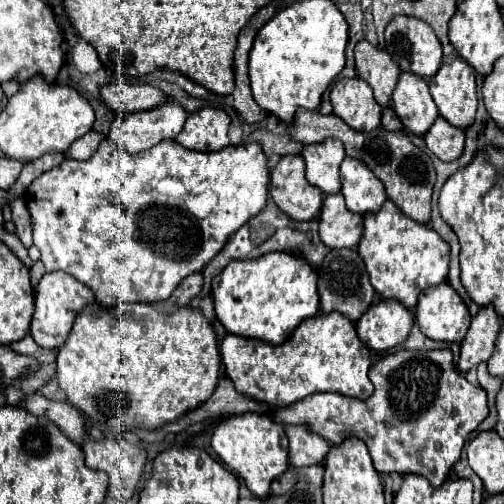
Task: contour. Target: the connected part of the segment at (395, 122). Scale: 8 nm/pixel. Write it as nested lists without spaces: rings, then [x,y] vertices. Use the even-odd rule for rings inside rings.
[[[386,106],[382,110],[382,128],[386,128],[386,130],[402,130],[402,122],[398,120],[398,116],[394,114],[394,110],[390,106]]]

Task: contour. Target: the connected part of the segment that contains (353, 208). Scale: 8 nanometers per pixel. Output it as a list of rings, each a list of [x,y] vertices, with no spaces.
[[[344,158],[340,166],[342,178],[342,196],[350,212],[366,214],[376,212],[386,200],[386,192],[382,182],[364,166],[364,162],[356,158]]]

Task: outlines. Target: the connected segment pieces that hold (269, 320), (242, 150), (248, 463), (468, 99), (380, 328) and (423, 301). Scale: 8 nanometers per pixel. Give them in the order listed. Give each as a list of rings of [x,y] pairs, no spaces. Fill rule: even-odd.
[[[270,252],[256,260],[230,262],[212,282],[212,300],[216,318],[236,336],[280,344],[288,340],[304,318],[320,310],[316,274],[304,258],[288,252]]]
[[[104,138],[98,146],[98,150],[88,158],[88,160],[64,160],[60,166],[44,172],[42,176],[38,176],[24,194],[24,200],[30,208],[30,214],[34,218],[34,246],[40,248],[42,252],[42,262],[46,266],[46,272],[56,272],[62,270],[70,276],[74,276],[78,282],[86,284],[94,296],[96,302],[102,304],[104,308],[120,304],[120,302],[154,302],[160,298],[168,298],[172,294],[172,290],[188,276],[194,272],[200,272],[218,252],[220,248],[226,244],[228,236],[234,234],[240,226],[244,226],[252,216],[256,216],[264,206],[266,206],[266,198],[268,198],[268,160],[262,152],[262,148],[258,144],[240,144],[240,146],[226,146],[218,152],[190,152],[186,148],[182,148],[176,140],[164,140],[148,150],[142,150],[140,154],[128,154],[124,148],[120,146],[112,146],[110,138]],[[182,186],[186,188],[188,196],[196,196],[204,190],[212,190],[216,194],[216,206],[212,208],[212,212],[206,218],[196,218],[186,204],[182,202]]]
[[[234,414],[220,424],[216,424],[212,434],[212,448],[222,458],[224,466],[238,478],[246,482],[250,492],[258,498],[266,498],[270,494],[270,484],[276,476],[284,474],[288,464],[288,440],[282,424],[276,424],[266,414]]]
[[[462,58],[442,64],[442,68],[430,78],[430,92],[440,110],[452,126],[466,130],[474,122],[478,92],[476,72]]]
[[[378,300],[356,322],[358,338],[372,350],[382,352],[402,344],[414,324],[414,314],[396,300]]]
[[[442,282],[440,286],[432,286],[428,290],[422,290],[416,306],[416,324],[432,340],[440,342],[460,342],[466,336],[466,330],[470,326],[470,312],[462,298],[456,294],[456,290],[448,284]]]

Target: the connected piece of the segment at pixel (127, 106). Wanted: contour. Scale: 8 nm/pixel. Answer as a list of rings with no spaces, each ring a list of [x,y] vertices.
[[[110,84],[102,90],[104,102],[118,112],[140,112],[140,110],[152,110],[164,102],[168,102],[168,96],[150,84]]]

